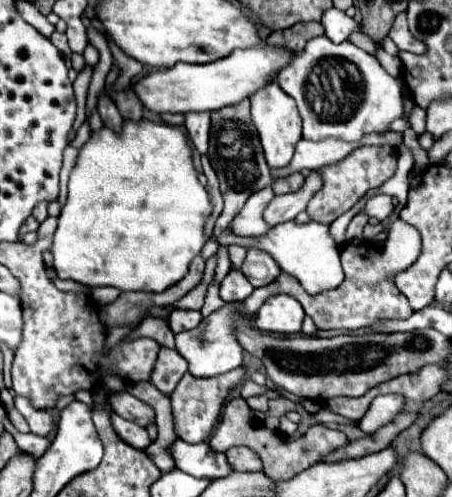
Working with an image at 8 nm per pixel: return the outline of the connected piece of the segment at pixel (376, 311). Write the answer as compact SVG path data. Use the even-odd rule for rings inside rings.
M398 217L396 221L392 221L388 239L382 247L376 247L372 243L362 243L358 247L354 247L354 245L342 247L340 257L342 257L342 267L344 267L346 279L342 281L342 285L338 285L338 289L332 289L330 293L322 293L318 297L310 297L302 289L302 285L298 285L298 281L294 281L294 277L290 277L288 273L280 273L270 285L254 289L254 293L242 301L240 311L244 315L252 315L260 309L260 305L270 295L286 293L286 295L292 295L304 307L306 315L312 317L312 321L318 329L362 329L382 317L410 317L412 309L410 309L406 297L402 297L402 293L398 293L398 289L390 281L390 277L392 277L392 273L400 273L402 269L410 267L410 263L414 263L418 259L418 255L420 255L418 229L414 229L412 225L408 225L406 221L402 221Z

